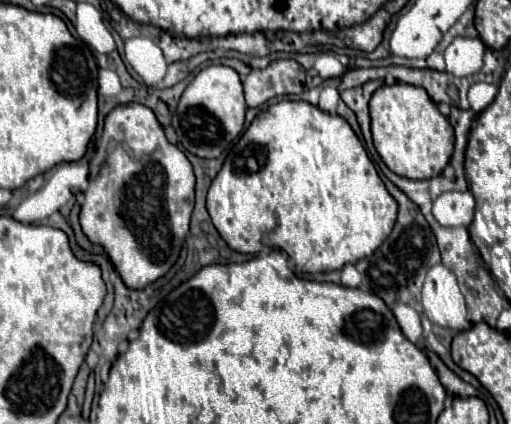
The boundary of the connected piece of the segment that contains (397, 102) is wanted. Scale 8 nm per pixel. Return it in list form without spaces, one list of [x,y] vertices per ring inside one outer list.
[[[402,82],[378,88],[370,100],[370,118],[374,146],[384,164],[398,176],[410,180],[434,178],[450,162],[454,150],[454,130],[424,88]]]

